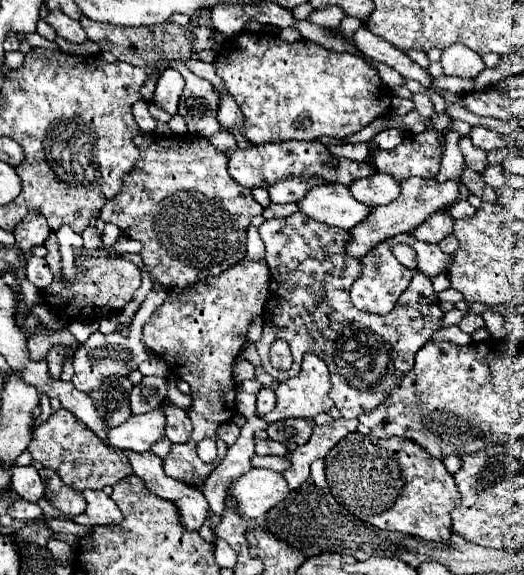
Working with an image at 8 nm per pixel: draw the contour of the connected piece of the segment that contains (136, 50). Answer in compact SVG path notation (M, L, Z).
M80 16L80 24L86 30L90 40L100 42L102 50L110 50L122 62L130 62L134 66L146 68L148 80L140 90L140 94L146 102L152 98L154 88L156 88L156 76L152 78L152 64L156 60L180 60L180 58L192 56L190 44L184 38L184 30L172 22L166 22L160 26L150 26L150 28L114 28L114 24L98 24L98 20L86 20L86 16Z

